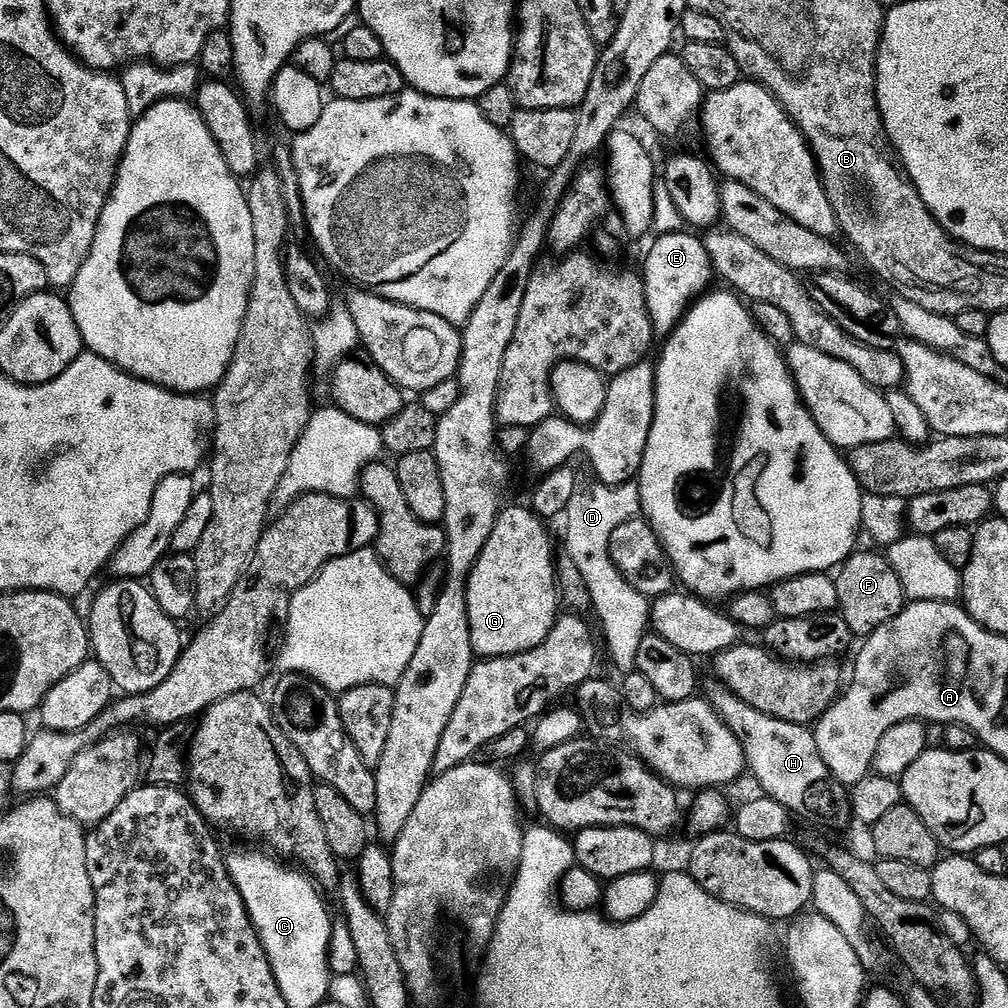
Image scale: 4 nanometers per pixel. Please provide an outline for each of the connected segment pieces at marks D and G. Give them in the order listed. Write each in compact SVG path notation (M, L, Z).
M592 482L589 488L581 487L570 498L566 513L568 525L564 528L564 548L567 559L578 566L591 594L592 610L600 622L606 648L620 670L635 667L638 648L646 635L651 617L647 597L634 590L625 580L610 558L610 534L622 526L622 522L635 520L641 515L640 489L635 483L612 487Z
M505 507L496 518L496 525L493 526L493 532L489 536L489 540L485 544L480 557L477 558L476 564L472 568L472 572L468 576L467 581L467 597L468 597L468 616L470 642L475 655L480 658L491 658L493 656L513 656L514 654L522 654L526 650L530 650L534 646L538 646L548 636L549 629L555 624L558 615L558 589L556 578L556 564L552 560L552 536L548 533L549 525L541 520L531 507L509 508Z

